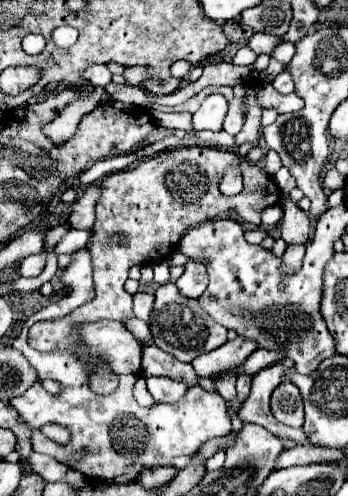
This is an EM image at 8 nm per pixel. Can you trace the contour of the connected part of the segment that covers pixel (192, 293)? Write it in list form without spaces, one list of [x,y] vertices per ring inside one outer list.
[[[188,261],[186,263],[186,269],[182,273],[182,277],[176,281],[176,287],[178,291],[184,295],[184,297],[200,297],[206,287],[208,287],[208,273],[206,273],[206,267],[200,265],[200,263],[194,263],[194,261]]]

